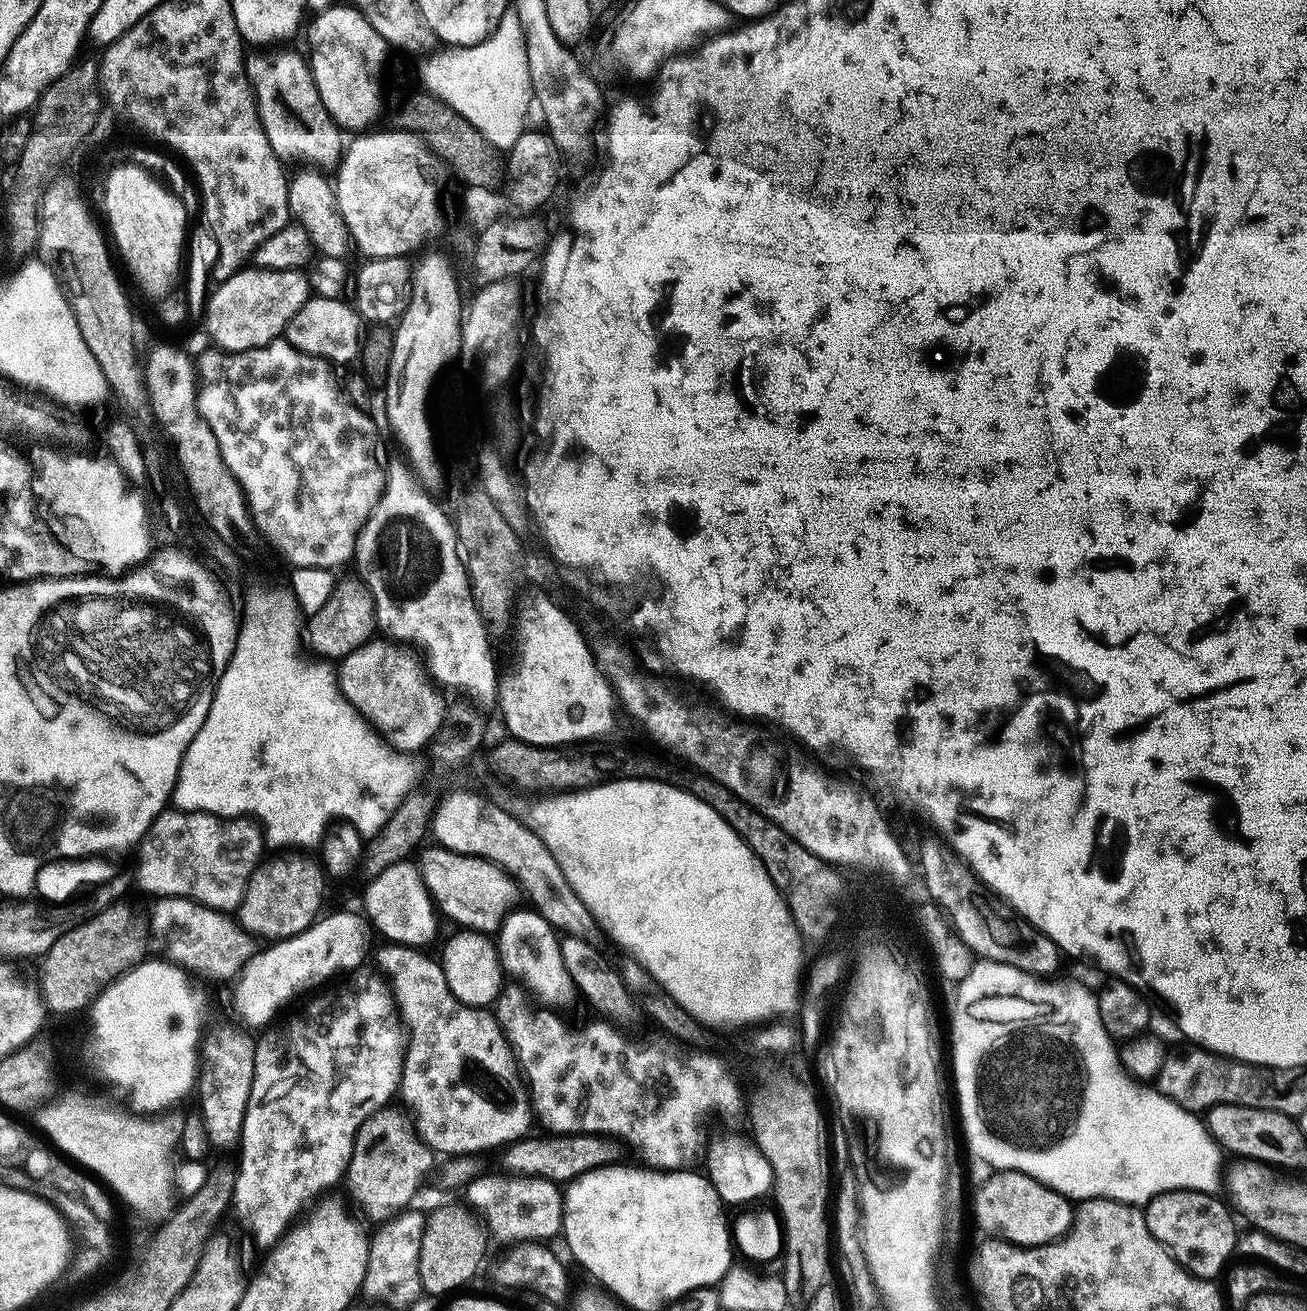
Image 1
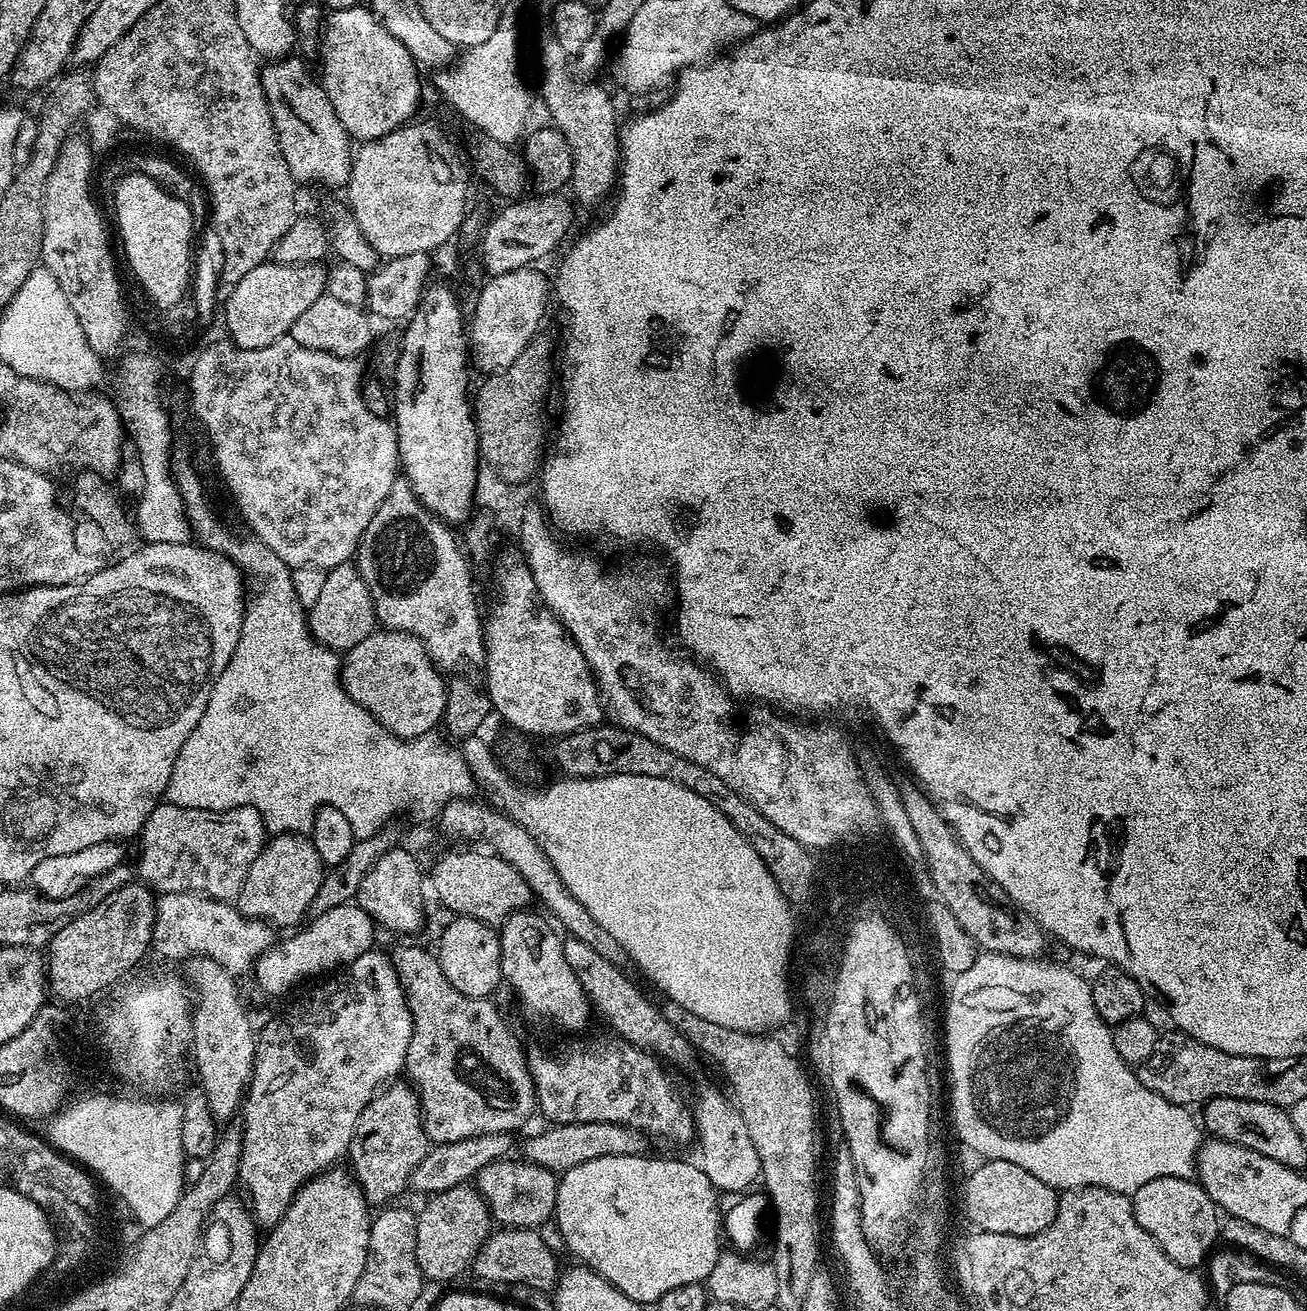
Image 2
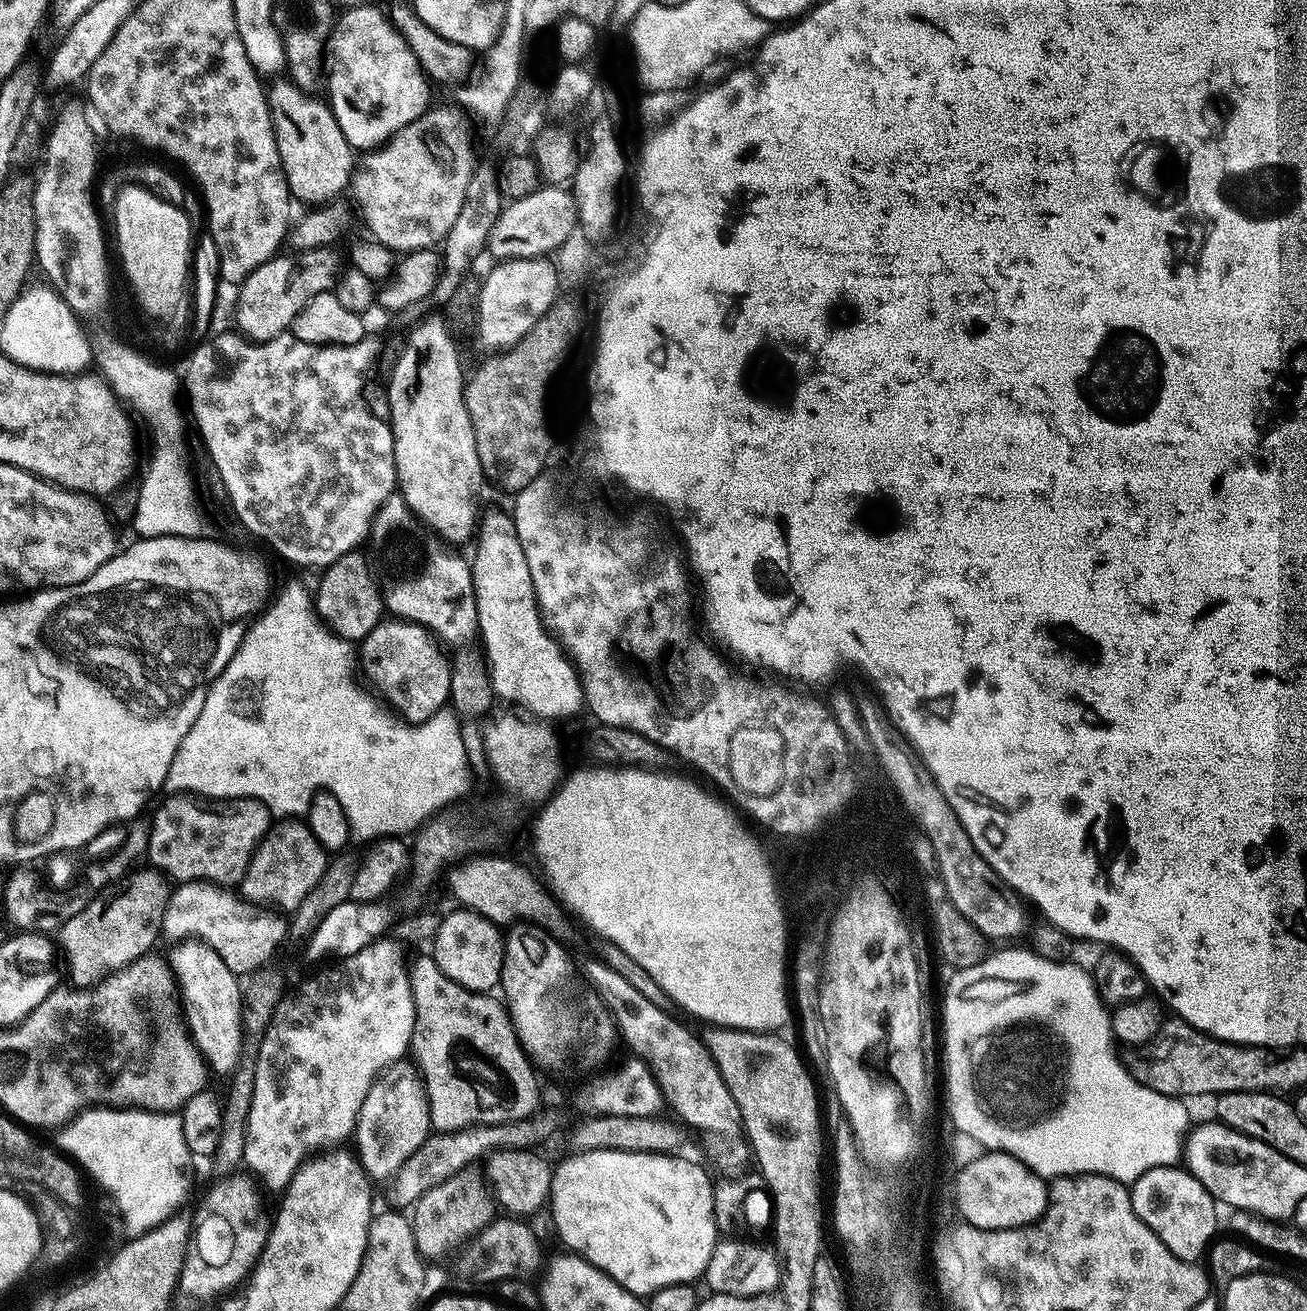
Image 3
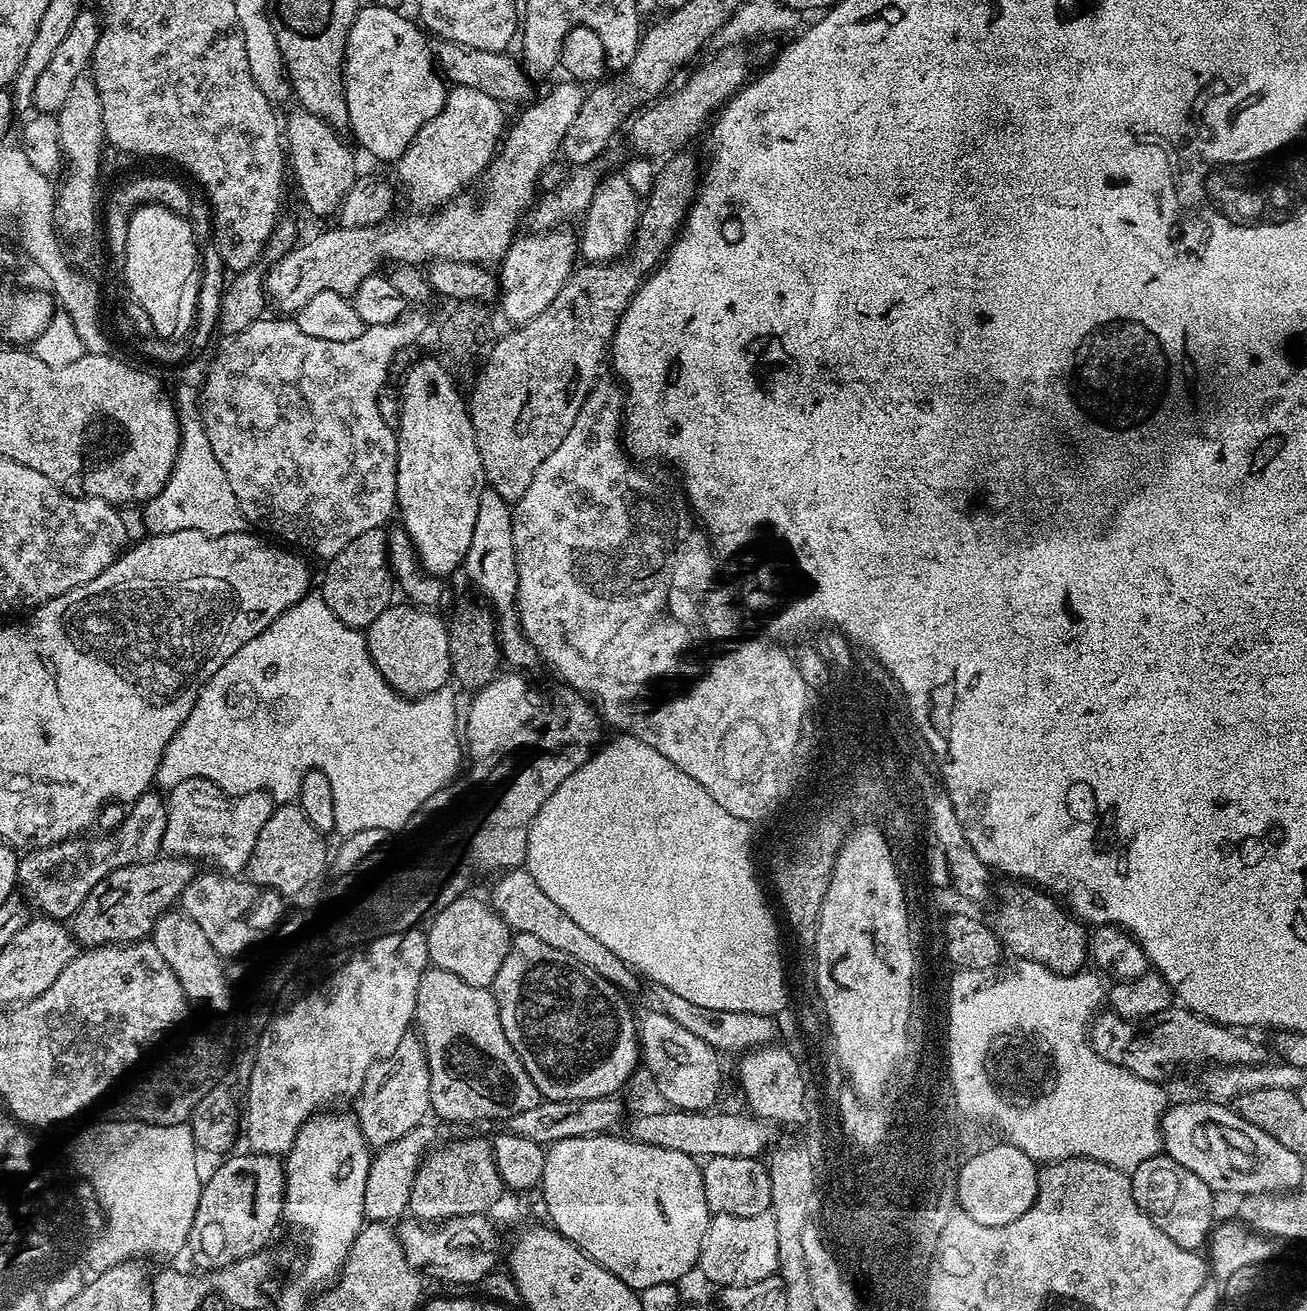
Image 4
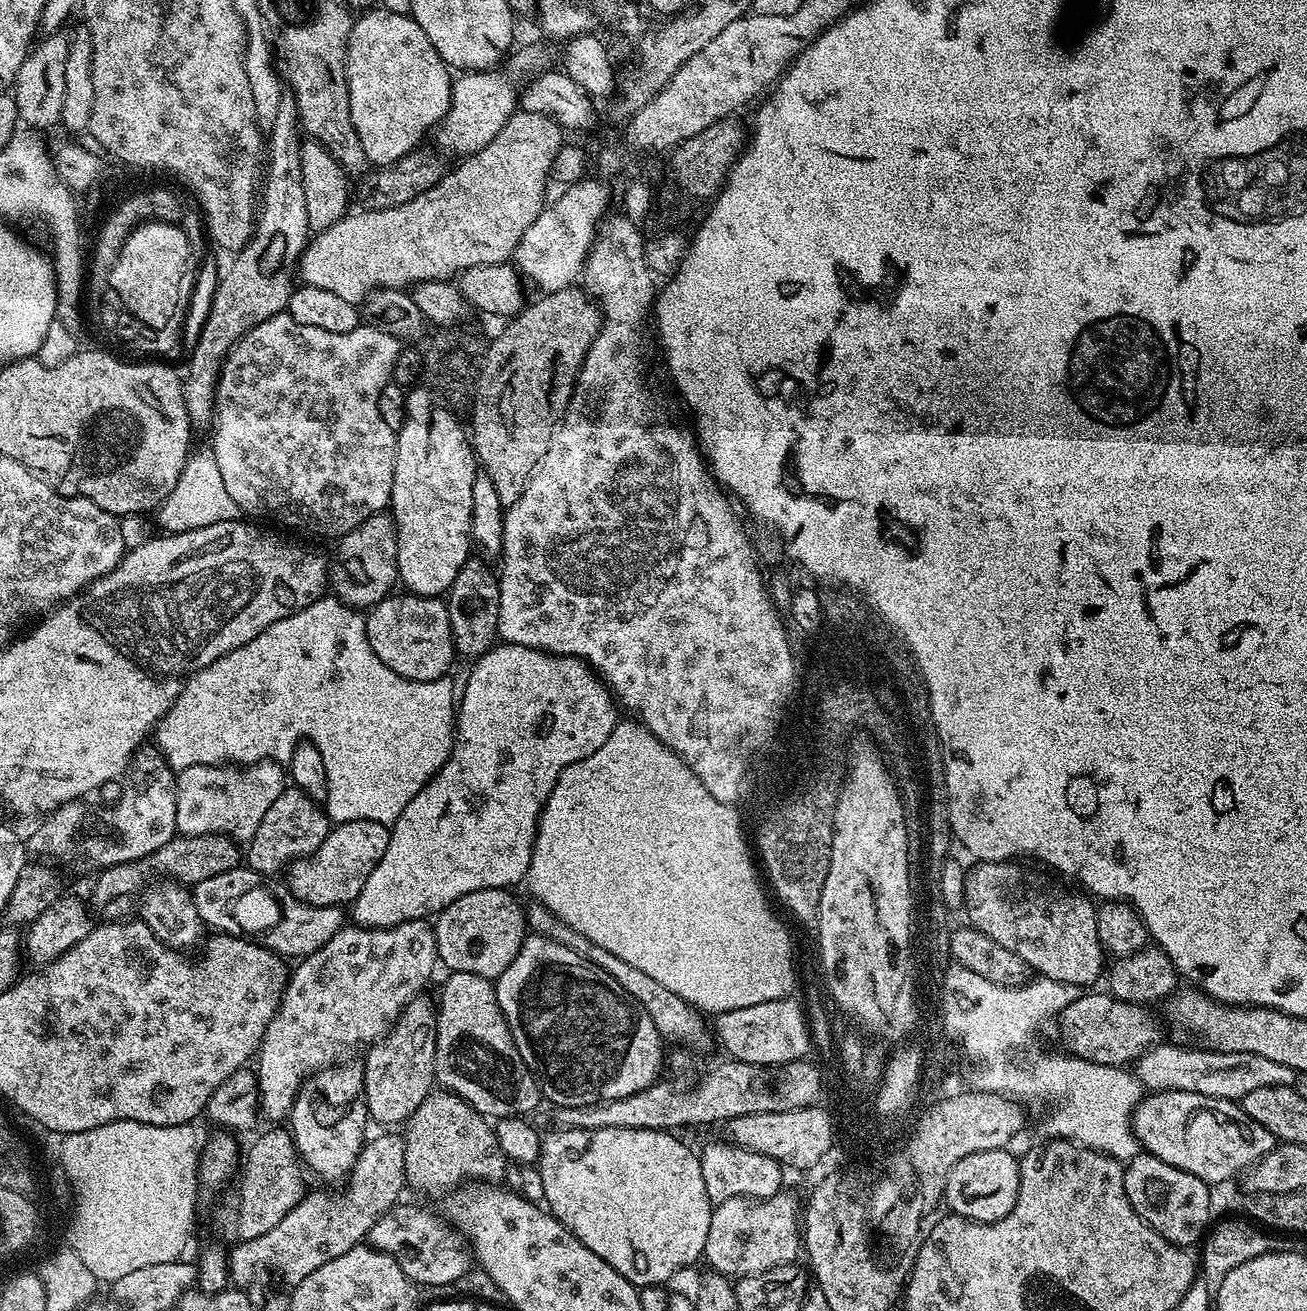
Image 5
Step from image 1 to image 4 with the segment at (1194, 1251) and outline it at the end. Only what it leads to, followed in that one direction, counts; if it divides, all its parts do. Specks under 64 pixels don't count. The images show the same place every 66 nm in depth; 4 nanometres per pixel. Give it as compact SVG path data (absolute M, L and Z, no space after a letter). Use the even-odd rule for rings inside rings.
M1161 1154L1154 1158L1146 1158L1137 1168L1131 1169L1132 1193L1134 1202L1174 1242L1183 1248L1200 1250L1205 1247L1209 1232L1214 1227L1212 1219L1213 1190L1198 1178L1198 1174L1190 1174L1186 1166L1178 1166L1174 1158Z

